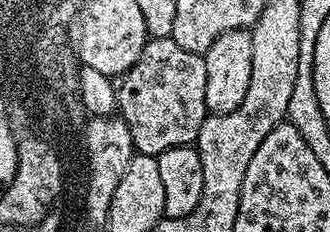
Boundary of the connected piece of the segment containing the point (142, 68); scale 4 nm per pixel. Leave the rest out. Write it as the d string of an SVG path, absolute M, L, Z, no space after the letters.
M168 36L147 39L140 58L116 88L116 112L128 126L135 149L143 156L158 157L169 148L193 145L208 115L204 86L208 86L208 70L203 53L184 50Z

